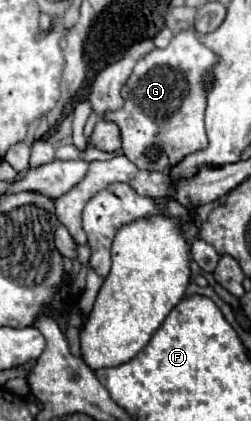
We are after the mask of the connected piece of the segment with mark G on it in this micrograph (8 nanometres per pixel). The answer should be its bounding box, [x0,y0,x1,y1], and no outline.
[106,29,218,173]

